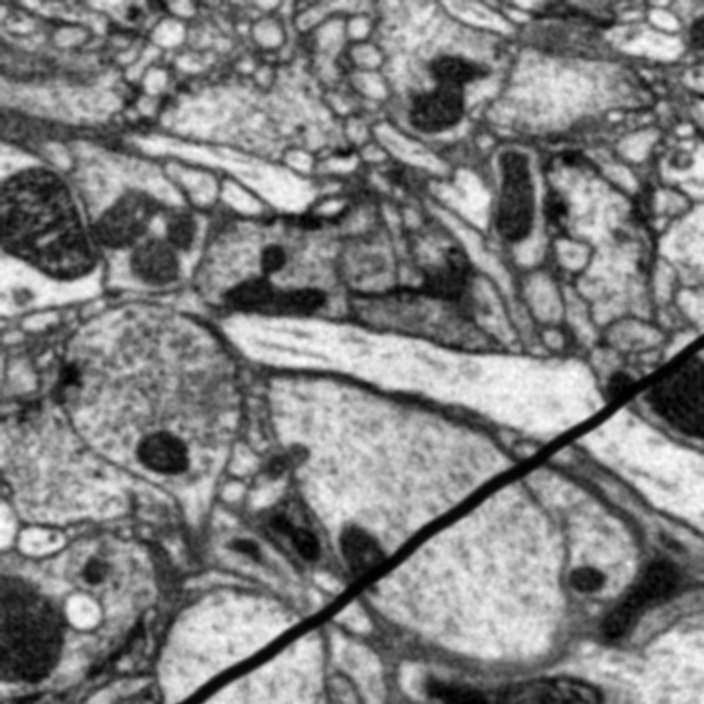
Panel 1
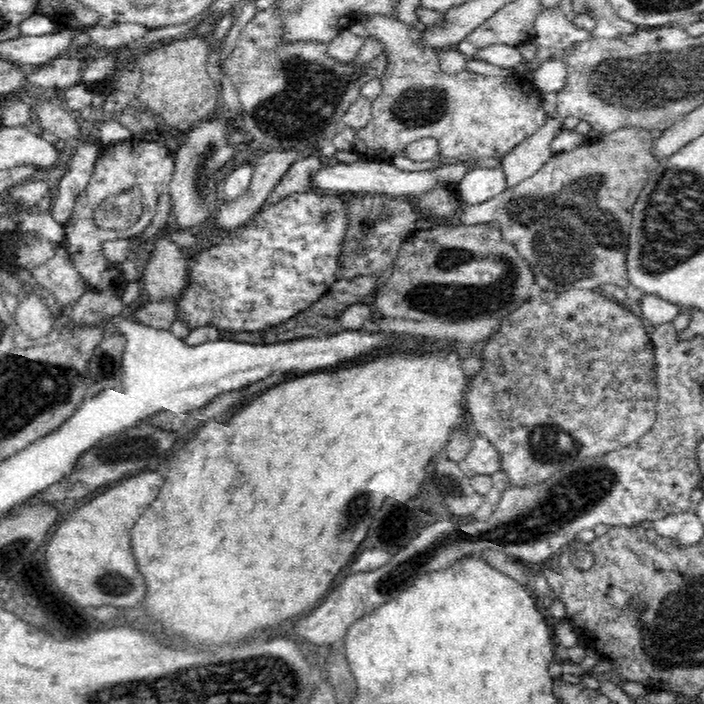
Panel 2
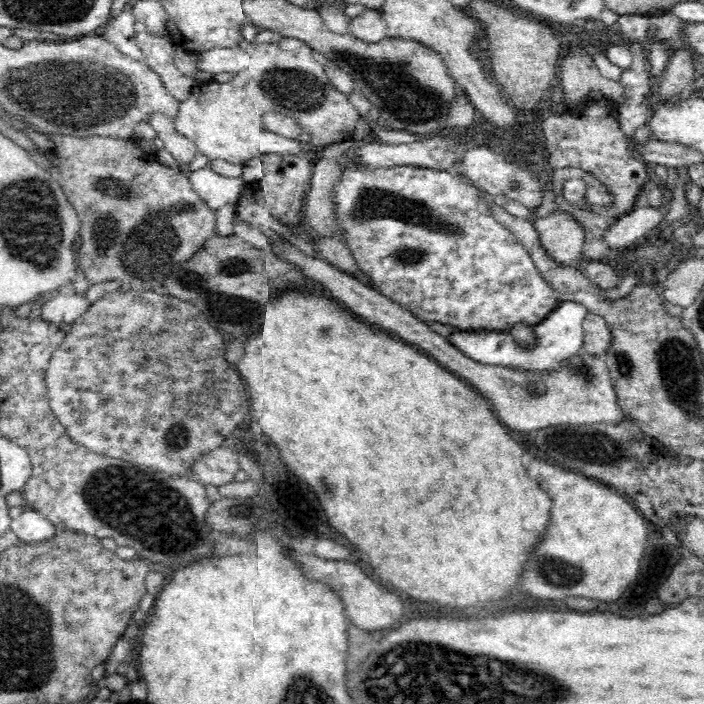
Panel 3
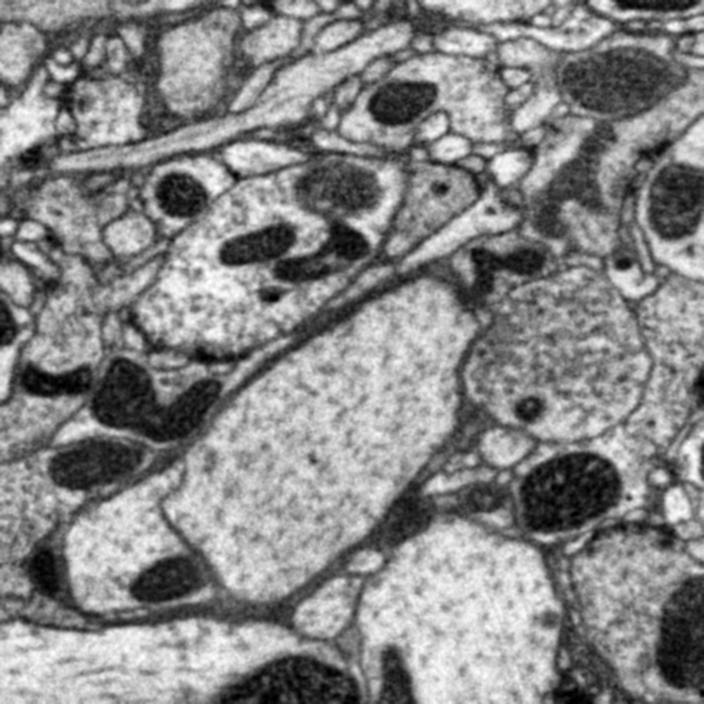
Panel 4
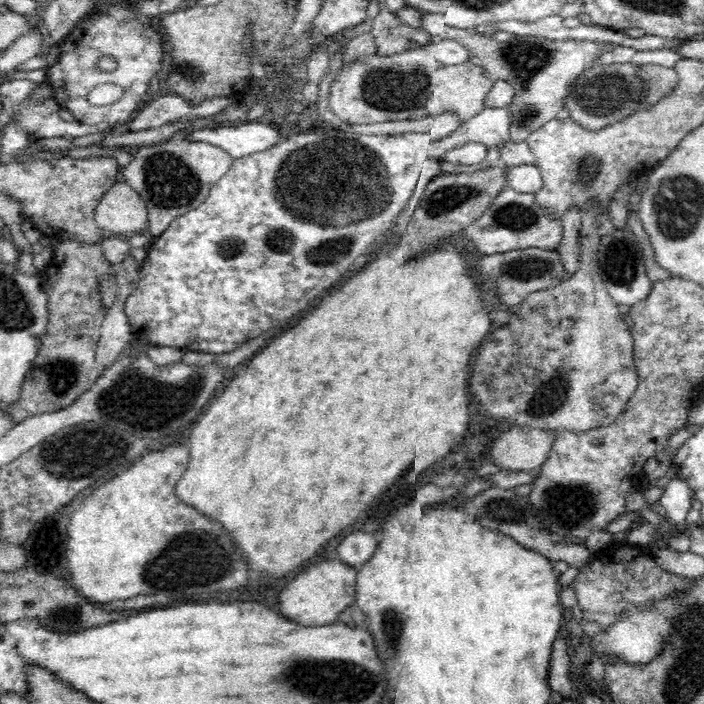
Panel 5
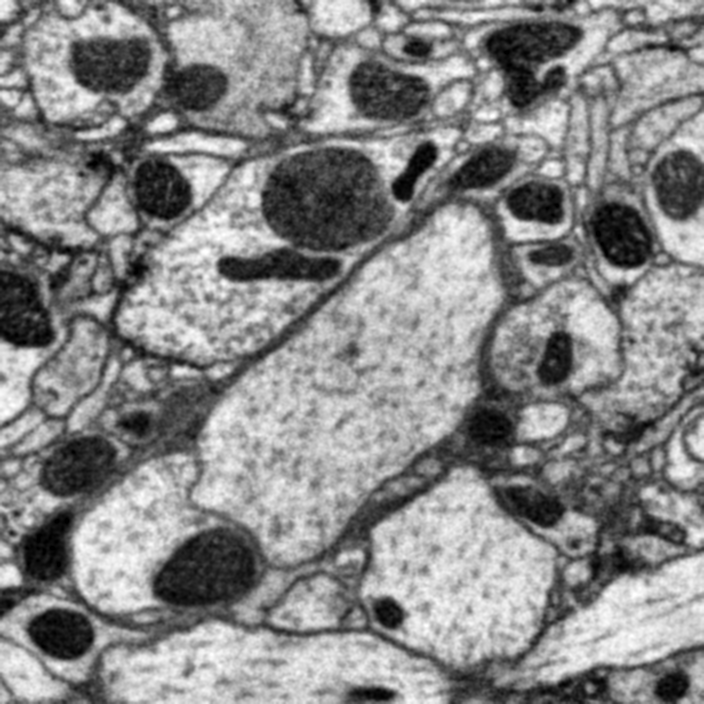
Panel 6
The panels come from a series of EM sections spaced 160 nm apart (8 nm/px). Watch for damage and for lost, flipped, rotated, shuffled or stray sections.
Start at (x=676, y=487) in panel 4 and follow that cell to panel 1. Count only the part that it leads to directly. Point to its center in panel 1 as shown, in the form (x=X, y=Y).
(x=35, y=542)

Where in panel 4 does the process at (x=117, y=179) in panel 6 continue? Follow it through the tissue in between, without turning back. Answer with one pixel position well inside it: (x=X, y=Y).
(x=130, y=235)

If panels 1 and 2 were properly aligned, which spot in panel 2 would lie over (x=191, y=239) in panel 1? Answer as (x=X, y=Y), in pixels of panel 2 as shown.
(x=523, y=239)

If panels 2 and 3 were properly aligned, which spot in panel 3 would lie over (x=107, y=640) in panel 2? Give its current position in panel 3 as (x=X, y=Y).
(x=586, y=631)

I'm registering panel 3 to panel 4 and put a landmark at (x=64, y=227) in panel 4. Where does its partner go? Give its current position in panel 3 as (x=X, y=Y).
(x=638, y=214)

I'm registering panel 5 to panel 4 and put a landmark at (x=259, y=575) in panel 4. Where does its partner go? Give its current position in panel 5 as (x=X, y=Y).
(x=260, y=562)

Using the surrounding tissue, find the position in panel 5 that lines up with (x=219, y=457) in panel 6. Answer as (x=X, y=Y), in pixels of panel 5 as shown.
(x=220, y=444)

